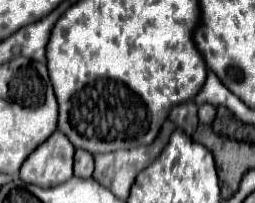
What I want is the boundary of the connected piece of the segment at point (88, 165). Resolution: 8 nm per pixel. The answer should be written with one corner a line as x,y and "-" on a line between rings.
76,150
74,156
74,176
90,178
94,172
94,156
86,154
86,150

